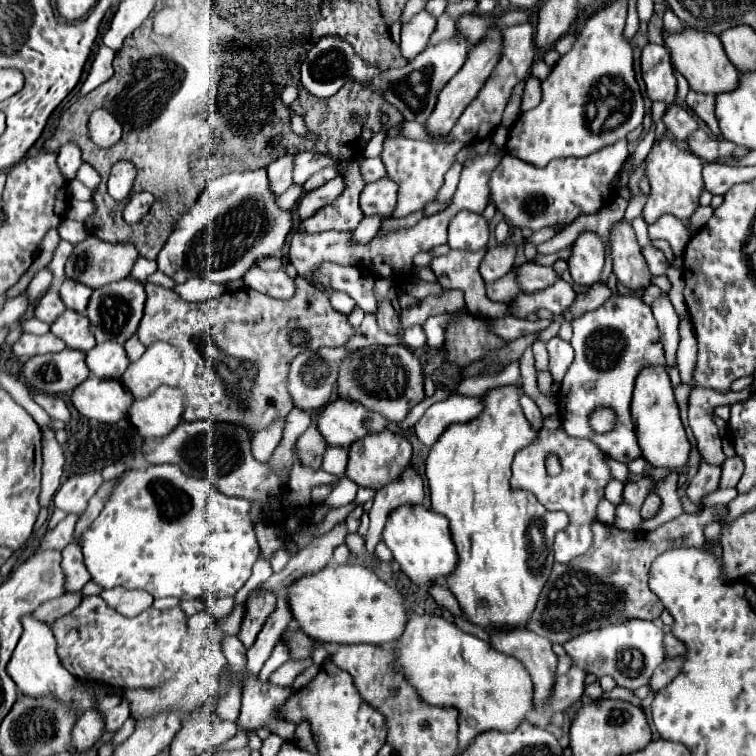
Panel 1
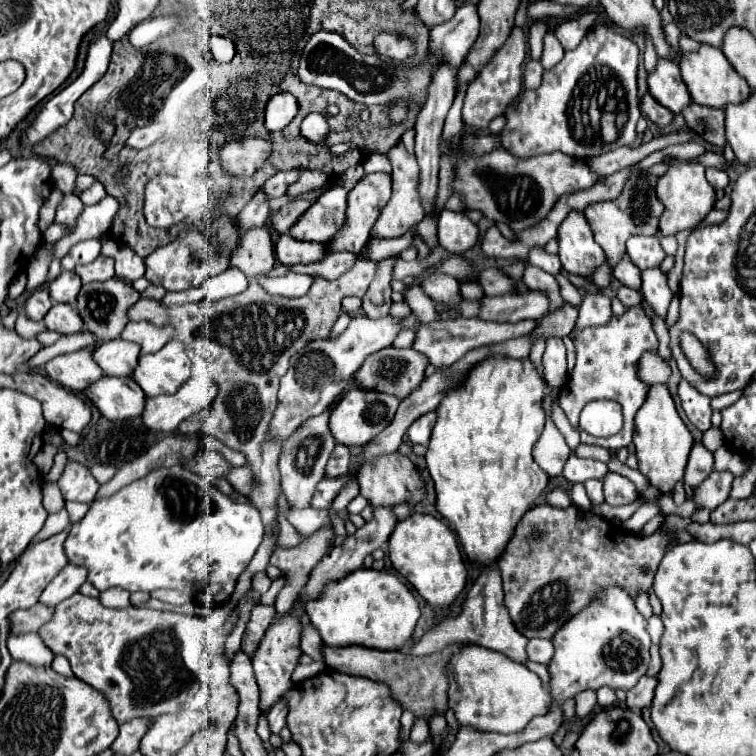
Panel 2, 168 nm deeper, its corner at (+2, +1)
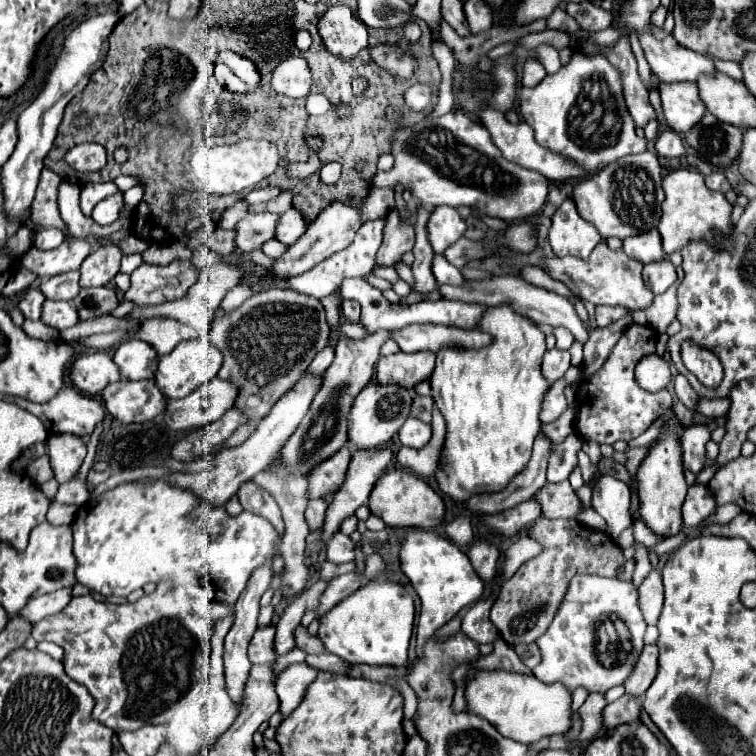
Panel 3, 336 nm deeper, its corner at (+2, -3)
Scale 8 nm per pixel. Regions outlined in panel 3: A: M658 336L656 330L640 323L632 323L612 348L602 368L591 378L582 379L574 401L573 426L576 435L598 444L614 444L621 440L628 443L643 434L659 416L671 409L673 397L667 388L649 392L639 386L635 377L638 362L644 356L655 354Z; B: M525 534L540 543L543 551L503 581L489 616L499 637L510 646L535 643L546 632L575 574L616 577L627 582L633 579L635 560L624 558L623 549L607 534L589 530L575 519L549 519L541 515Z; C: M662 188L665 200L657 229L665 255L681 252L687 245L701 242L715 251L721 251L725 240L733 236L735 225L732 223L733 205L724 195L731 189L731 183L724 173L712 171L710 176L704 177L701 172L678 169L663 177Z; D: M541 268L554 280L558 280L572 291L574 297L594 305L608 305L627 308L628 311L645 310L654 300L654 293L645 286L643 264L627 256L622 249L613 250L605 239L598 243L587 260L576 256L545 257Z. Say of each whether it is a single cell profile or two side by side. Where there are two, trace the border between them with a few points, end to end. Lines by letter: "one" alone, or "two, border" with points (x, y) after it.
A: one
B: one
C: two, border (705, 177), (704, 182), (711, 190), (717, 190), (723, 194)
D: one

